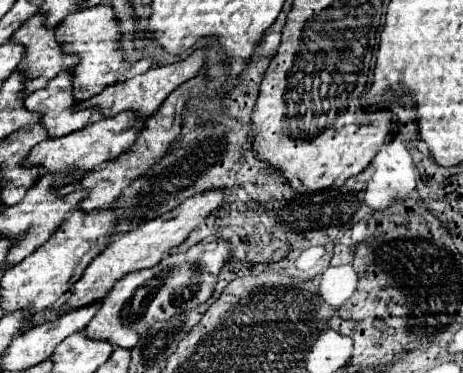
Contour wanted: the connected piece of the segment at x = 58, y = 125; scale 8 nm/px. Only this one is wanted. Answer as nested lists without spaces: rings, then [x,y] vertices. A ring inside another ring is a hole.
[[[72,72],[58,74],[46,88],[40,88],[32,92],[24,102],[28,110],[42,114],[42,124],[46,124],[46,130],[50,136],[62,136],[70,134],[74,130],[82,130],[88,126],[94,118],[100,116],[98,108],[84,108],[80,110],[72,96]]]

